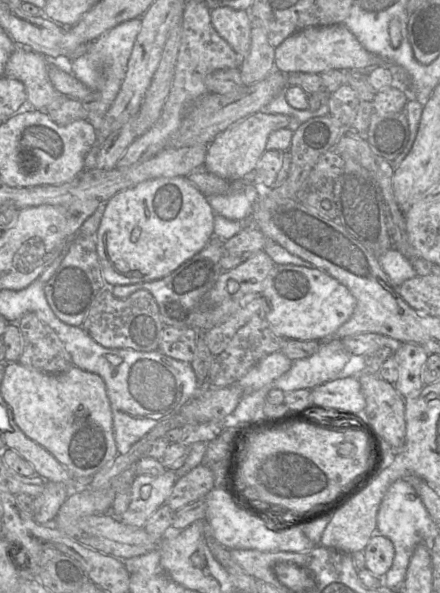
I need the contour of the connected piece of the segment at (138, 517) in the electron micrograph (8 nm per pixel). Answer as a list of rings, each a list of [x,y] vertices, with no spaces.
[[[168,469],[159,476],[136,475],[130,488],[131,501],[119,518],[121,522],[144,527],[149,517],[165,503],[176,481],[176,472]]]

